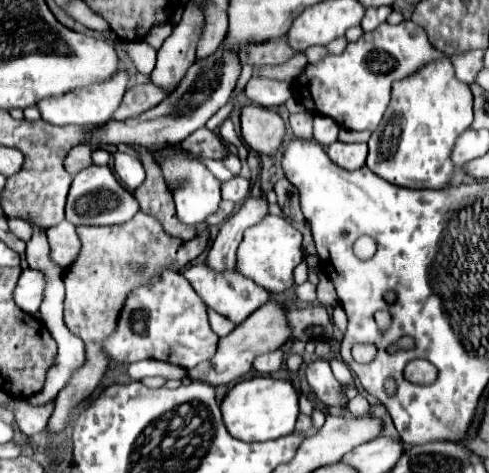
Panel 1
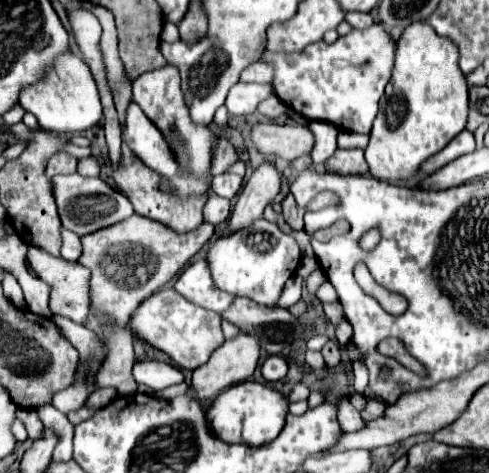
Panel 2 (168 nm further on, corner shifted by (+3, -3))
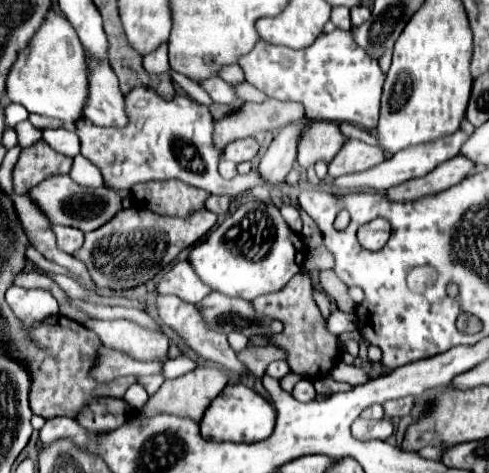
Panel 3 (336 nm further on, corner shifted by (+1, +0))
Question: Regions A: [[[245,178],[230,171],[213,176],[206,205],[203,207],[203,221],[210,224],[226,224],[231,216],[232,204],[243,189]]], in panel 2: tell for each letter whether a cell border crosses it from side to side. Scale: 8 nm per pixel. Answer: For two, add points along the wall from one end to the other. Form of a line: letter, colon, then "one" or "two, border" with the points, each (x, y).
A: two, border (210, 190), (221, 196), (232, 201)

